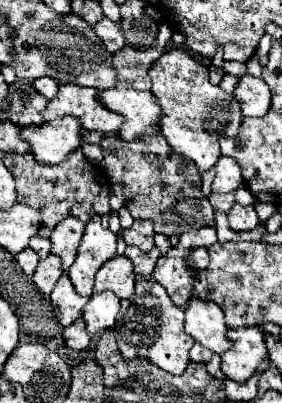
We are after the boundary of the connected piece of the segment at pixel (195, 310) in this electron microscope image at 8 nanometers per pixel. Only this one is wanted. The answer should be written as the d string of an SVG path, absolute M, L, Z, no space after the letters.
M192 297L192 303L186 307L186 333L192 335L198 343L222 355L232 349L232 341L226 337L228 327L224 319L224 311L212 301Z

